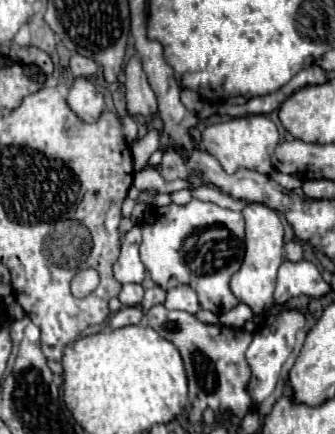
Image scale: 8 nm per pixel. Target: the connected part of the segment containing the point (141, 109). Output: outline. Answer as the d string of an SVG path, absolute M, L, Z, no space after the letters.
M132 57L126 65L126 107L128 115L142 115L150 117L158 111L156 95L152 87L146 81L146 75L142 71L142 63L138 57Z

